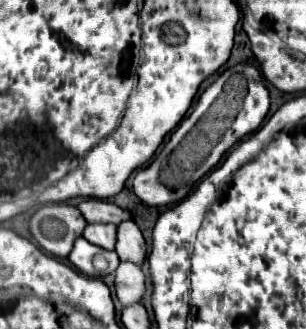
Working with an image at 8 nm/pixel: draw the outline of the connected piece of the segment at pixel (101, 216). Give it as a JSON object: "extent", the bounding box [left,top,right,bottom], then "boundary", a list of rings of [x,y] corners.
{"extent":[78,198,130,224],"boundary":[[[90,198],[90,200],[82,200],[78,204],[78,210],[82,212],[84,220],[94,224],[94,222],[110,222],[110,224],[118,224],[118,222],[124,222],[124,220],[130,220],[130,214],[122,208],[118,208],[116,204],[112,202],[106,202],[106,200],[96,200],[96,198]]]}

